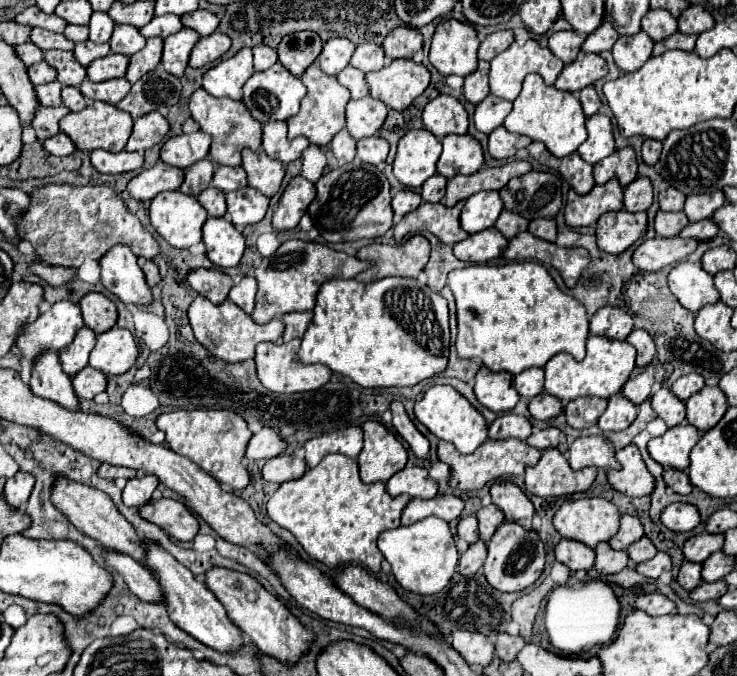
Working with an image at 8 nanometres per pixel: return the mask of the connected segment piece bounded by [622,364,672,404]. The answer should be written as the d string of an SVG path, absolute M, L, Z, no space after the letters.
M648 364L644 368L634 368L634 372L630 374L628 382L622 388L622 394L634 404L642 404L652 394L654 384L664 382L670 374L672 374L670 364Z

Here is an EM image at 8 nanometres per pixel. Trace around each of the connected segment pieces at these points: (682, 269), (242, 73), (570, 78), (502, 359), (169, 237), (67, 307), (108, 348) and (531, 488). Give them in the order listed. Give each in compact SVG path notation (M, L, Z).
M694 262L676 264L668 276L668 288L678 298L678 302L694 314L702 306L716 304L720 300L712 276Z
M242 48L236 56L220 60L204 74L204 90L212 96L228 96L232 100L242 98L244 82L254 74L252 50Z
M580 54L578 60L564 66L556 80L556 88L564 92L580 92L608 74L606 60L598 54Z
M510 262L510 264L504 264L504 266L488 266L488 264L474 264L474 266L468 266L468 268L462 268L462 270L452 270L448 274L448 286L456 298L456 308L458 308L458 338L456 338L456 350L458 350L458 356L460 358L480 358L484 366L488 366L492 372L510 372L510 374L520 374L524 372L526 368L532 368L532 366L544 366L554 354L558 352L568 352L572 354L576 360L582 360L584 358L584 344L586 344L586 338L588 338L588 314L586 314L586 308L576 302L572 296L564 294L552 280L552 276L546 272L544 266L540 266L538 262Z
M180 190L160 192L150 204L150 220L156 232L174 248L190 248L202 240L202 224L208 212Z
M62 300L56 302L52 310L40 314L36 322L28 324L24 332L18 336L16 346L22 350L22 356L34 362L36 356L48 348L66 348L82 326L84 318L80 306L70 300Z
M114 326L96 336L96 346L90 352L90 366L102 370L106 376L128 372L138 358L138 346L130 330Z
M548 448L536 466L526 468L526 490L534 496L568 496L586 492L596 478L596 468L572 470L568 460L556 450Z

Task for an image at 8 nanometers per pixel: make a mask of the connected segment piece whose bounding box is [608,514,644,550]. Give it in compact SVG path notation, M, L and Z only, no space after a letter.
M624 514L620 518L620 530L616 532L616 536L612 536L608 540L608 544L614 548L614 550L626 550L632 542L640 540L644 536L644 530L642 530L642 524L638 518L634 516L628 516Z

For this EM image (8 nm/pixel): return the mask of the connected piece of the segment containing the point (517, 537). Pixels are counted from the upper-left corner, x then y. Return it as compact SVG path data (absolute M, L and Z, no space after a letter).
M502 522L488 542L488 558L484 564L486 580L500 592L520 592L532 586L544 570L544 542L536 530L526 530L520 524Z

